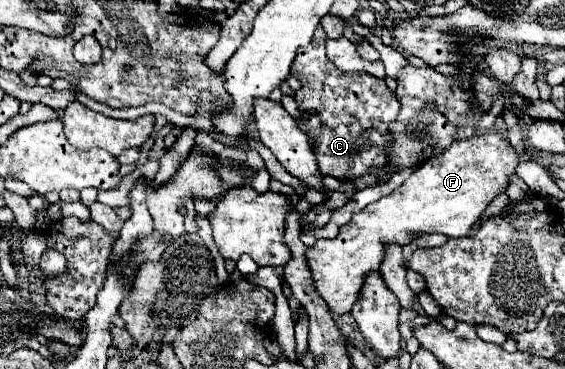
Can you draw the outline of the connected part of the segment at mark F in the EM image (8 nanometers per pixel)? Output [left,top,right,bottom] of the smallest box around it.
[308,134,518,314]

